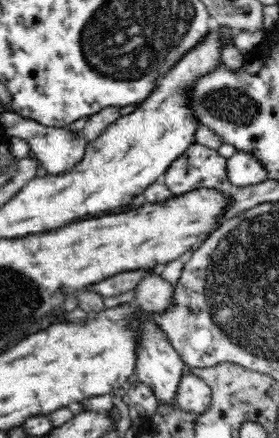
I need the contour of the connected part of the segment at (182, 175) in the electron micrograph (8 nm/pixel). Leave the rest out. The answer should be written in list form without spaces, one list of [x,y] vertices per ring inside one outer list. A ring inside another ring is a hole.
[[[197,142],[172,162],[161,181],[174,197],[199,188],[216,189],[220,195],[231,197],[236,189],[227,175],[227,158]]]

